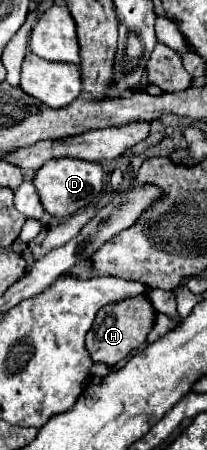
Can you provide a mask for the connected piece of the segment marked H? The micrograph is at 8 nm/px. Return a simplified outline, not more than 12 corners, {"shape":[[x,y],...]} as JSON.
{"shape":[[145,295],[109,303],[87,331],[95,363],[115,367],[145,343]]}

